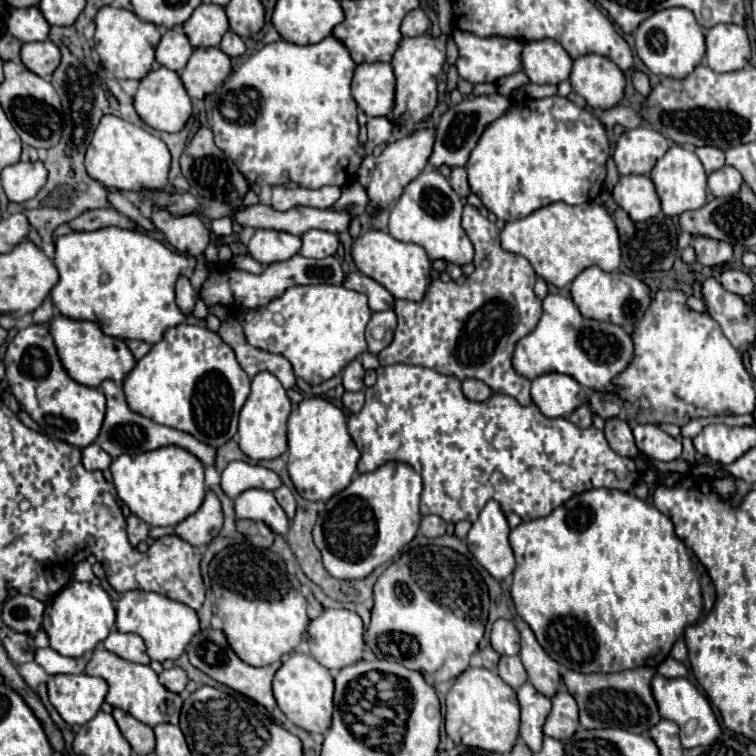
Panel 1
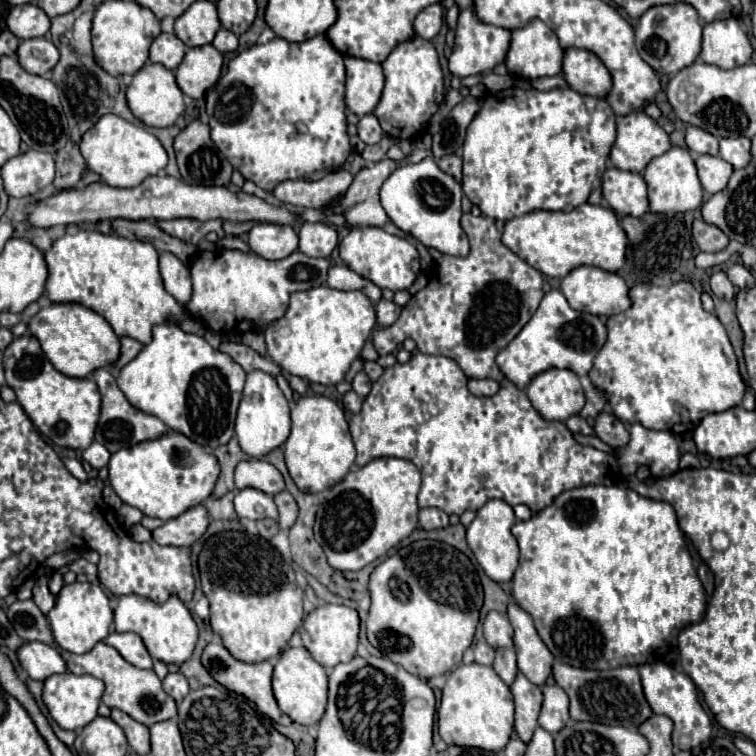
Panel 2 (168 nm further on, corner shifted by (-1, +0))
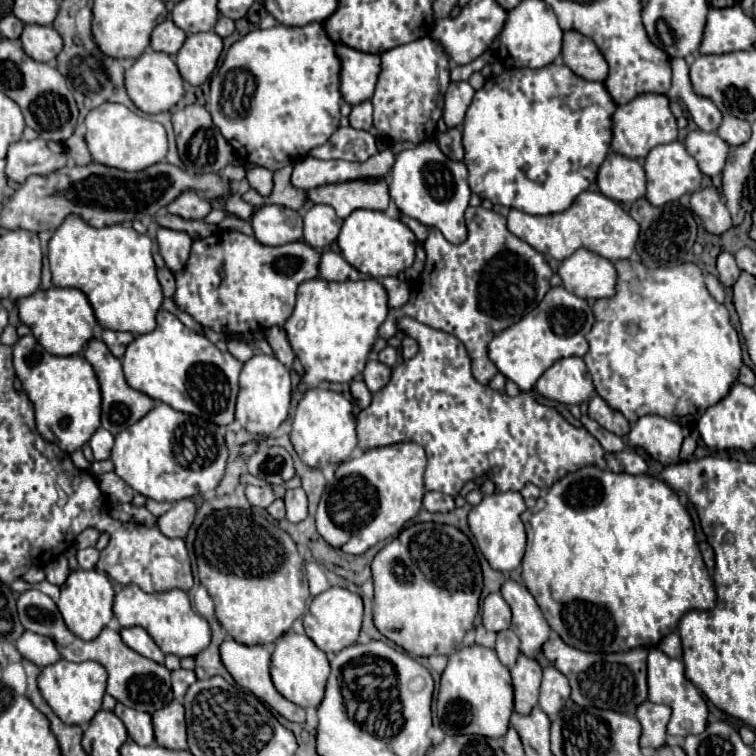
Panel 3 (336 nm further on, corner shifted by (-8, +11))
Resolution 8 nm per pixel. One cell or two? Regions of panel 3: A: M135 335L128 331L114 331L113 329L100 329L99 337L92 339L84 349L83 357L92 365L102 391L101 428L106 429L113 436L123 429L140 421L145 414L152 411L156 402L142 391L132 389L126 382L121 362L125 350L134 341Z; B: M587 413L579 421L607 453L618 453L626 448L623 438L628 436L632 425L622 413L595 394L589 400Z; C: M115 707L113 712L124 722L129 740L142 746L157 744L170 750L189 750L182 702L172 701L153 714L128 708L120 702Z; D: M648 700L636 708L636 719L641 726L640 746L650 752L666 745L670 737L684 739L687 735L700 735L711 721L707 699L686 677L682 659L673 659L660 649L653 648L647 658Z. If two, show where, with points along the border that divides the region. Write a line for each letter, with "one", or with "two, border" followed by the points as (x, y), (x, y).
A: two, border (99, 336), (107, 349), (120, 359)
B: two, border (587, 416), (605, 428), (622, 438)
C: two, border (151, 714), (153, 729), (155, 743)
D: two, border (648, 700), (666, 704), (671, 709), (666, 728), (670, 736)

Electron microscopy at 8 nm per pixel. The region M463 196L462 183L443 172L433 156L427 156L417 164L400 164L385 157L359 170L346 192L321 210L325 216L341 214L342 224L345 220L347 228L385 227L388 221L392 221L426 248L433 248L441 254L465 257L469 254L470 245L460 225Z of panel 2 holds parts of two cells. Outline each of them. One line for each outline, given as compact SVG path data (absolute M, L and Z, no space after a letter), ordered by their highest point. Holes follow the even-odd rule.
M433 156L417 164L401 163L380 190L381 206L397 228L410 233L413 240L426 248L457 257L467 256L470 250L469 240L460 225L463 196L462 183L443 172Z
M387 157L379 160L376 164L366 165L365 168L355 174L350 186L347 187L343 195L334 198L333 201L321 209L323 214L325 216L331 216L331 213L341 214L342 224L345 220L345 224L347 224L345 227L347 228L358 226L385 227L390 218L387 217L387 213L381 206L380 190L385 180L391 177L391 173L399 166L400 163L394 162L394 160Z

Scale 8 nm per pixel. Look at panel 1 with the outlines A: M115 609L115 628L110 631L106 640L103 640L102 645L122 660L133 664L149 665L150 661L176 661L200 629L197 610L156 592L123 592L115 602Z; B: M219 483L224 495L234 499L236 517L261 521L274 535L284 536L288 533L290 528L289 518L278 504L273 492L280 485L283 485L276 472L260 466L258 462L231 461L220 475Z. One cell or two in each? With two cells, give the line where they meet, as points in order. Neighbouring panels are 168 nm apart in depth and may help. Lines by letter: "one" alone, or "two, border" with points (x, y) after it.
A: two, border (115, 628), (120, 631), (136, 633), (144, 642), (146, 653), (150, 660)
B: two, border (272, 491), (253, 487), (242, 491), (234, 499)

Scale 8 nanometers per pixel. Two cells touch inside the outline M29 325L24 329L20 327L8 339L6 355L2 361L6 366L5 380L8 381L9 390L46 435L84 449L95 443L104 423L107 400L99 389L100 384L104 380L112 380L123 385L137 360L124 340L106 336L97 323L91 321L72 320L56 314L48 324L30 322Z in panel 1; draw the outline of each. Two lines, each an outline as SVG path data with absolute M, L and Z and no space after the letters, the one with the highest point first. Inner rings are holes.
M56 314L48 323L50 334L58 347L60 360L70 378L89 388L99 389L104 380L112 380L123 385L126 376L136 366L136 358L124 340L106 336L97 323L79 321Z
M30 322L29 325L24 329L20 327L8 339L6 355L2 361L6 366L5 380L8 381L9 390L46 435L84 449L95 443L102 429L107 403L104 393L70 378L60 360L48 324Z

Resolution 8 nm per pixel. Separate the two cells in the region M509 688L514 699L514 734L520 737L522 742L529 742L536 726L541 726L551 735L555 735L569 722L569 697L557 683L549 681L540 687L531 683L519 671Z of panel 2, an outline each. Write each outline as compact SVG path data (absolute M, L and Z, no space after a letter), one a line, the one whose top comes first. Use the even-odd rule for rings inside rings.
M519 671L509 688L514 699L514 734L520 737L522 742L529 742L530 736L533 736L534 728L538 726L539 711L542 708L542 700L544 699L542 687L531 683Z
M552 681L543 685L542 691L544 699L539 711L538 726L555 735L570 720L569 697L563 688Z

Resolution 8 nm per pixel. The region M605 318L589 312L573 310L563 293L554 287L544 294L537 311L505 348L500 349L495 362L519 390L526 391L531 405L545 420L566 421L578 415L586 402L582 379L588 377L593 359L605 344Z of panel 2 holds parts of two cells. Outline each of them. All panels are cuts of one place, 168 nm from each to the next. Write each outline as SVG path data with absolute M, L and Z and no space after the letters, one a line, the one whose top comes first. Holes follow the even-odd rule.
M554 287L544 294L537 311L523 326L521 332L518 332L505 348L500 349L495 362L505 379L523 391L526 391L535 376L551 368L571 370L577 377L586 379L590 368L593 367L594 356L602 344L605 344L604 321L605 318L589 312L573 310L563 293Z
M551 368L531 380L526 394L545 420L566 421L586 404L586 388L581 388L581 382L571 370Z

